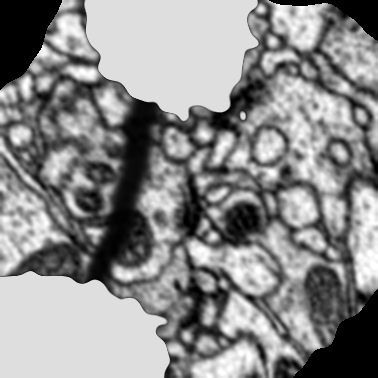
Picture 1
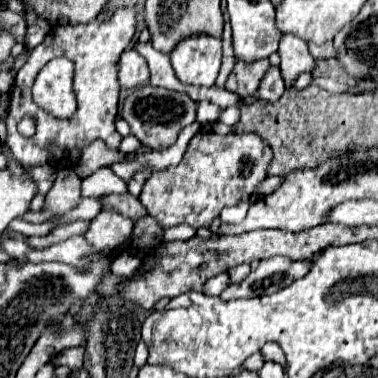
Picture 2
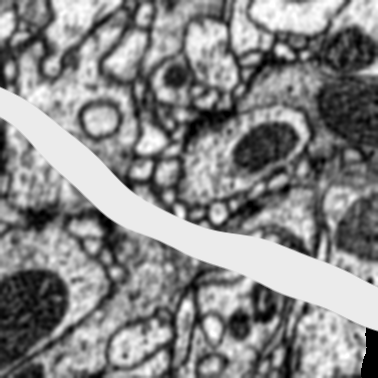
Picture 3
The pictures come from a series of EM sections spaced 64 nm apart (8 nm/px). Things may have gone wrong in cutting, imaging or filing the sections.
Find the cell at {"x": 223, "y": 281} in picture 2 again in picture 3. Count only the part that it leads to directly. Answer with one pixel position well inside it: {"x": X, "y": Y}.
{"x": 188, "y": 315}

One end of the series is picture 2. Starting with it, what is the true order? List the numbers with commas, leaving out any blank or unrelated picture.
2, 1, 3

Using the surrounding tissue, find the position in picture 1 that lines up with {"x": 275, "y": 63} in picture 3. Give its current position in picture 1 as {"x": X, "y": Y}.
{"x": 199, "y": 314}

